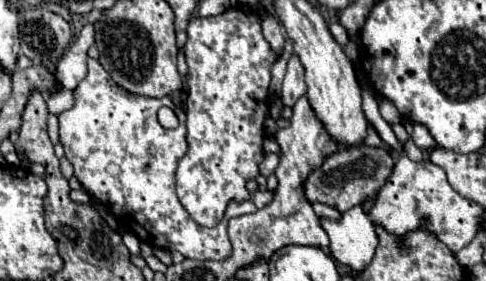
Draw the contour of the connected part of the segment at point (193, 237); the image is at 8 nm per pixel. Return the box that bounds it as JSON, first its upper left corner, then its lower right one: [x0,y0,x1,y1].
[59,58,255,260]

